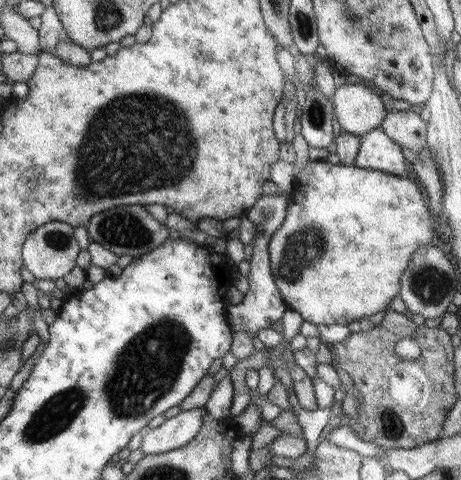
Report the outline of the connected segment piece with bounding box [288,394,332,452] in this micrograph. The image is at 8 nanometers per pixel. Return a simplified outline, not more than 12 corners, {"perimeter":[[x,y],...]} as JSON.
{"perimeter":[[295,394],[288,403],[312,452],[332,408],[306,410]]}

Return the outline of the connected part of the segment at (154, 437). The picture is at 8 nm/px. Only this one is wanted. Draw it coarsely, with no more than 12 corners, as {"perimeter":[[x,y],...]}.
{"perimeter":[[205,407],[181,411],[146,434],[144,454],[188,444],[202,427]]}

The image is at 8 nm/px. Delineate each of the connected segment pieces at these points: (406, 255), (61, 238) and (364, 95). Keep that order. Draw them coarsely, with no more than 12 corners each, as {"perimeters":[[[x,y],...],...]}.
{"perimeters":[[[318,156],[268,243],[287,308],[387,310],[435,242],[406,176]],[[52,221],[31,232],[23,265],[40,280],[64,278],[81,251],[74,227]],[[338,86],[332,101],[343,132],[359,138],[388,113],[380,92]]]}

